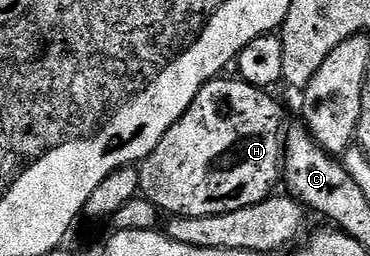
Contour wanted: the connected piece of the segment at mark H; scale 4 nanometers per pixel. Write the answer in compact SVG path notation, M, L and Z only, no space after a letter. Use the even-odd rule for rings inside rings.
M241 79L207 81L185 114L161 138L159 145L138 165L139 190L156 208L171 216L212 216L245 210L276 191L287 147L283 108L270 91L255 88Z

